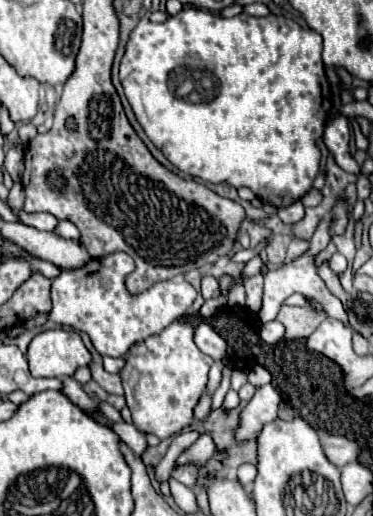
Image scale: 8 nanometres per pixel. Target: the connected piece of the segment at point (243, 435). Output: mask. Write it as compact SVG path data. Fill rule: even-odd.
M271 384L259 386L255 396L247 402L245 408L241 408L241 418L239 426L235 430L235 442L245 444L253 440L259 430L277 418L277 408L279 408L279 394Z

